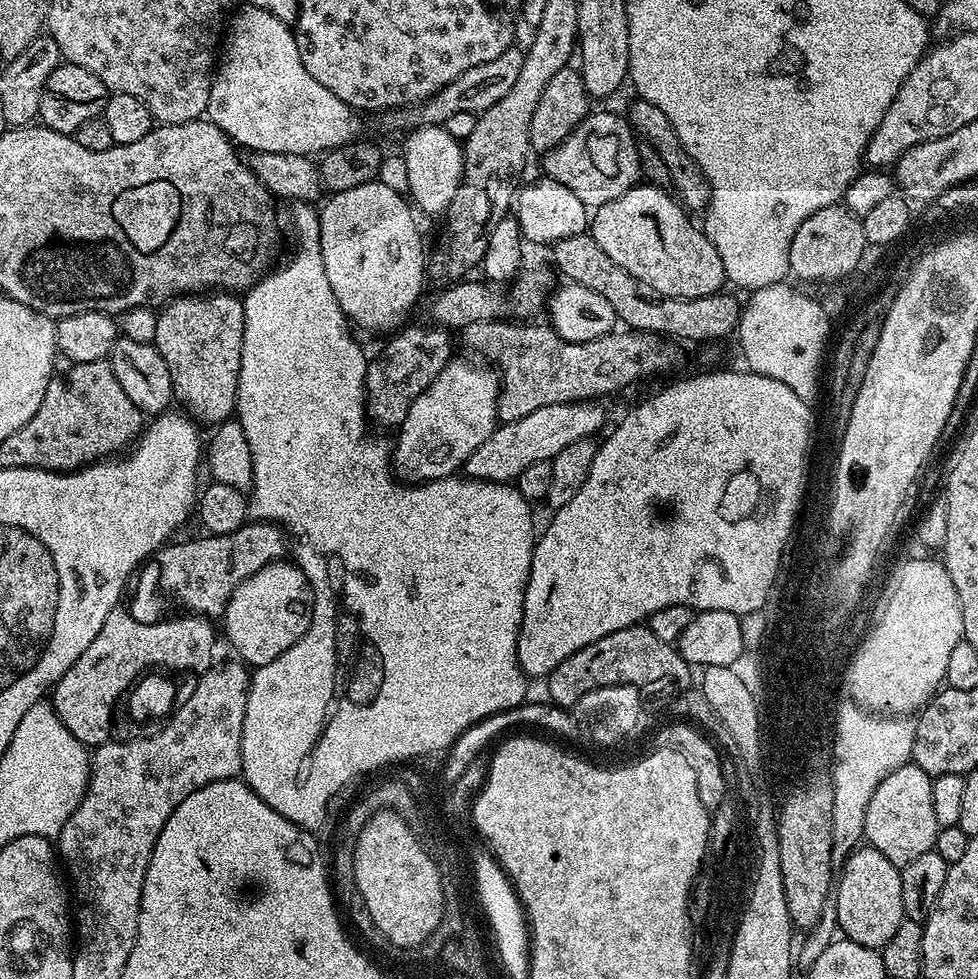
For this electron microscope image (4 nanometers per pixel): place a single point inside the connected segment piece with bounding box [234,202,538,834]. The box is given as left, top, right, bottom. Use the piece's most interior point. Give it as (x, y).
(419, 588)

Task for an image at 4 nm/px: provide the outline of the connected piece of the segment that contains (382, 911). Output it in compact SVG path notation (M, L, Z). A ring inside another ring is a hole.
M376 816L376 820L364 828L364 836L360 836L360 852L356 852L356 876L360 876L364 900L368 900L368 910L381 937L400 940L400 944L416 944L416 940L432 932L432 924L436 924L436 916L440 916L440 884L436 884L436 868L432 868L428 856L416 848L416 840L408 836L408 828L404 828L396 816Z

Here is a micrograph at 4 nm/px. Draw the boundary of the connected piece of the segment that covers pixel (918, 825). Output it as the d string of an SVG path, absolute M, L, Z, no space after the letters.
M914 763L903 764L896 768L882 782L878 782L878 790L874 790L874 798L870 798L870 806L866 806L866 818L864 819L864 840L878 854L886 854L890 862L903 866L914 862L921 854L933 851L936 846L936 835L940 833L940 823L934 818L934 794L932 793L933 777L926 774Z

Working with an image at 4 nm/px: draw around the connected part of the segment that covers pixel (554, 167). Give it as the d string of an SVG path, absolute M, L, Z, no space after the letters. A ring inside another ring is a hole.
M593 111L556 148L543 153L543 175L562 182L589 210L595 210L641 183L638 140L623 115Z

